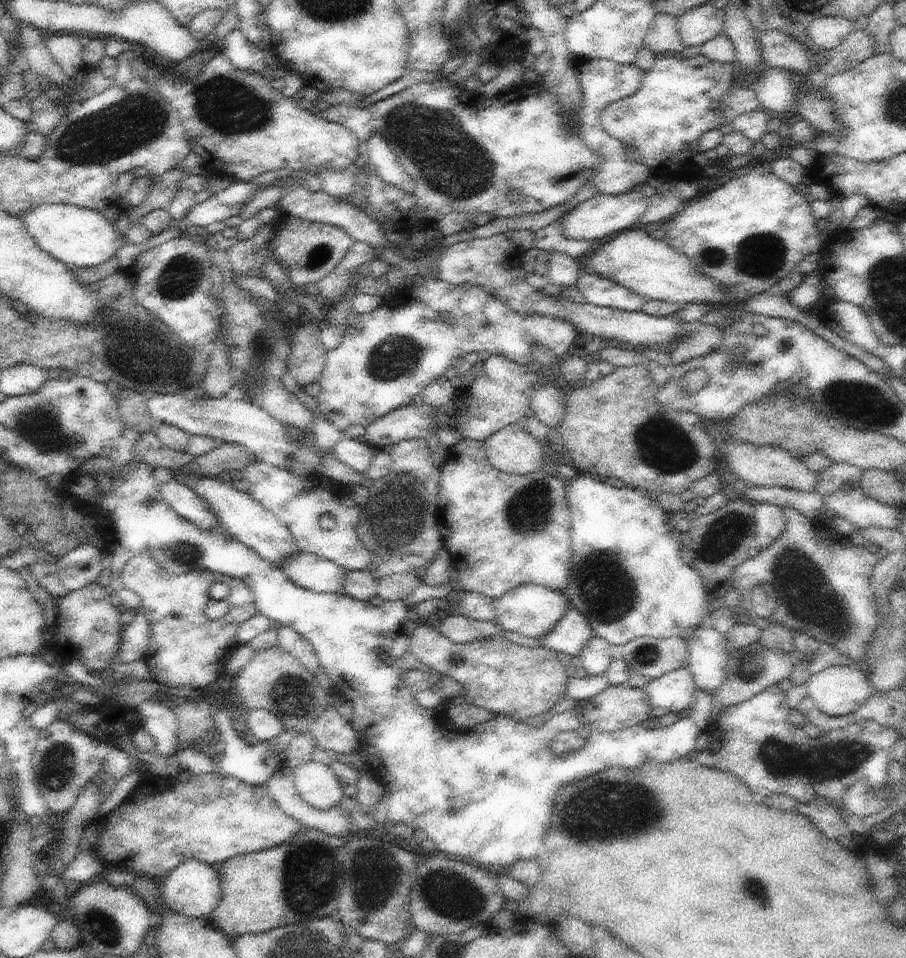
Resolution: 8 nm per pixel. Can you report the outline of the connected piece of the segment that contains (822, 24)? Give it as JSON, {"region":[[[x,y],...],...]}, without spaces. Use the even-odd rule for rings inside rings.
{"region":[[[819,18],[805,26],[805,30],[811,42],[815,42],[823,50],[831,50],[845,42],[845,38],[853,32],[853,24],[855,22],[845,18]]]}

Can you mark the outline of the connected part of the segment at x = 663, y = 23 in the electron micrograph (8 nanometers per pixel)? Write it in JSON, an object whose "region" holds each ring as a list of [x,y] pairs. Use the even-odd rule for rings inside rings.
{"region":[[[655,14],[653,24],[643,40],[643,48],[651,48],[651,52],[671,52],[679,56],[679,52],[685,48],[681,36],[679,36],[679,20],[669,14]]]}

